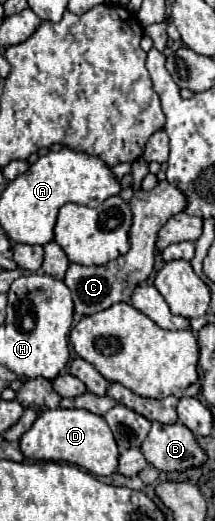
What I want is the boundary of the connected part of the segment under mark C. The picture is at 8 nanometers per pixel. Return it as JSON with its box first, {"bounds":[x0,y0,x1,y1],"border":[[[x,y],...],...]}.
{"bounds":[64,181,186,315],"border":[[[160,181],[152,191],[134,191],[134,197],[130,201],[130,209],[132,209],[132,225],[130,225],[130,251],[124,257],[118,257],[106,265],[98,265],[98,267],[84,267],[84,265],[76,265],[72,263],[66,271],[64,283],[66,287],[72,291],[72,301],[74,301],[74,311],[78,315],[94,315],[102,309],[108,309],[114,303],[120,301],[130,301],[134,289],[144,283],[152,269],[154,269],[154,261],[156,261],[156,233],[158,229],[176,213],[184,211],[186,207],[186,199],[182,195],[182,191],[168,183],[168,181]]]}

